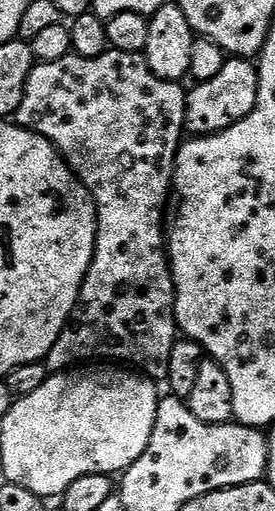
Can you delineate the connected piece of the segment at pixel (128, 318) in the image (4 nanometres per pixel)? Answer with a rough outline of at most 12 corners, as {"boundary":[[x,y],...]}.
{"boundary":[[145,53],[28,76],[17,125],[98,208],[47,370],[169,376],[187,91]]}

